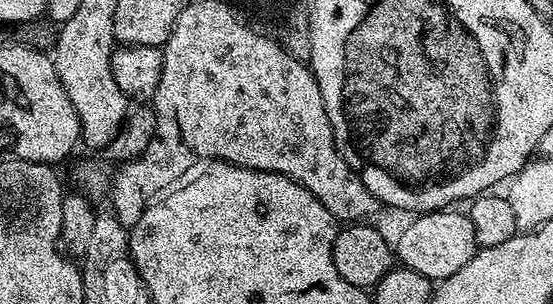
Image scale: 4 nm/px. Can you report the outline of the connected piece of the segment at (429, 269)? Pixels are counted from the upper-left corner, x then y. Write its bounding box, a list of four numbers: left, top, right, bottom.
[394,209,478,281]

